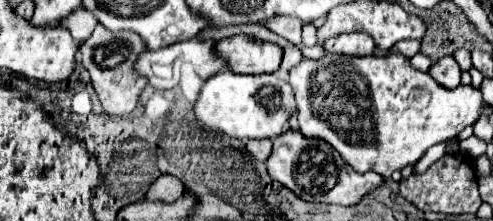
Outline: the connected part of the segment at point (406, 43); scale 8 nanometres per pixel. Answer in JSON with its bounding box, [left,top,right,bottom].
[387,40,421,58]

